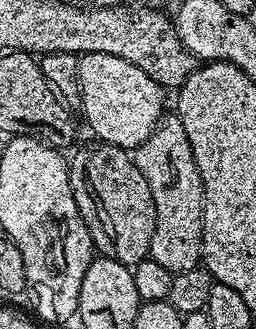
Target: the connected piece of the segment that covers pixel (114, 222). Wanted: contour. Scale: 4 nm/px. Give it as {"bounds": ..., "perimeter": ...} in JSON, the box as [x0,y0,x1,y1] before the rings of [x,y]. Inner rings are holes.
{"bounds":[70,144,155,267],"perimeter":[[[94,144],[88,149],[77,150],[75,158],[70,158],[73,199],[96,250],[117,263],[134,267],[151,251],[155,230],[153,191],[149,191],[145,175],[141,175],[128,150],[118,149],[115,145]]]}

